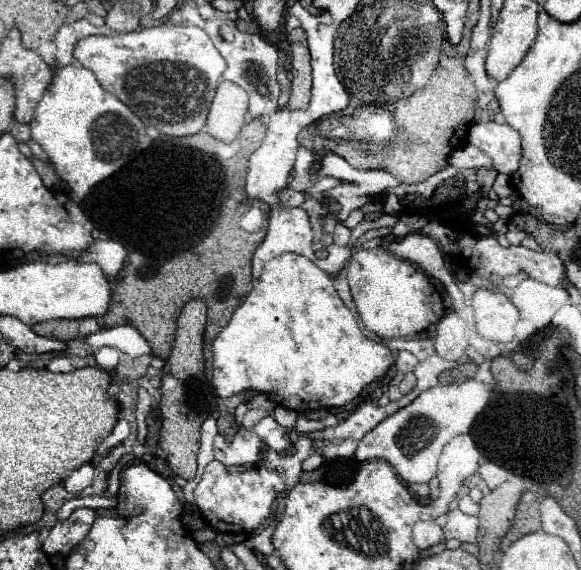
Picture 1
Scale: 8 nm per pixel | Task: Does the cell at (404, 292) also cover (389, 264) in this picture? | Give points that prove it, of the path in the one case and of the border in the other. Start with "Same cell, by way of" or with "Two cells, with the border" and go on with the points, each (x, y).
Same cell, by way of (390, 281)

